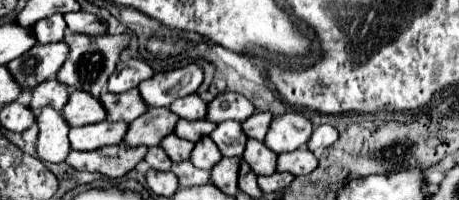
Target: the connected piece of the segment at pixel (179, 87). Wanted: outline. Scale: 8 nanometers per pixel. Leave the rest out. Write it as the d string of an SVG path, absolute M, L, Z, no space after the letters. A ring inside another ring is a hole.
M187 63L187 65L177 67L177 69L169 69L169 71L155 73L151 79L141 81L139 93L141 93L143 101L145 101L149 107L169 107L175 99L185 97L185 95L189 95L189 93L195 93L201 83L203 83L203 69L201 69L197 63Z

